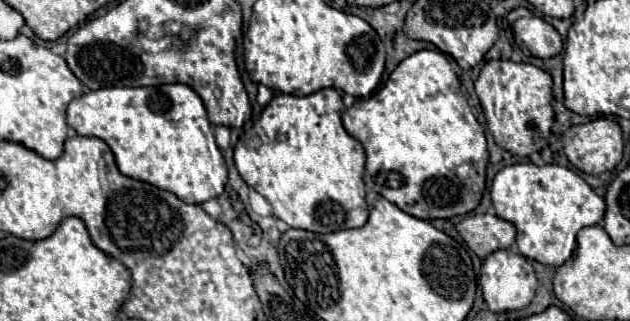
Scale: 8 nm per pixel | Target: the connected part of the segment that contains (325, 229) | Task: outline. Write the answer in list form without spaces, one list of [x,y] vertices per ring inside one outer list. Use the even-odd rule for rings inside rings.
[[[321,89],[307,97],[277,93],[263,109],[257,123],[243,133],[235,145],[235,165],[239,175],[271,203],[273,215],[283,219],[289,227],[313,233],[331,233],[339,229],[363,227],[367,223],[369,213],[363,183],[365,151],[361,143],[345,131],[341,123],[343,111],[345,105],[337,89]]]

